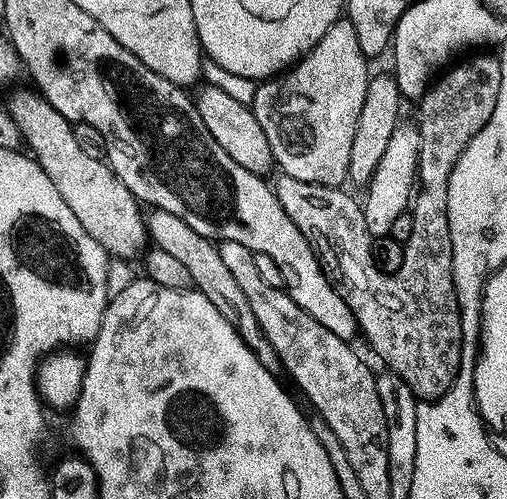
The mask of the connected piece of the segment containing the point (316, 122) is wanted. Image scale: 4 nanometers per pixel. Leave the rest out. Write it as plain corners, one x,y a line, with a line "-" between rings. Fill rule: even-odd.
339,18
315,48
281,79
267,78
258,84
252,105
256,122
260,122
264,138
268,138
274,164
282,167
285,175
329,188
347,183
352,137
356,134
360,106
364,106
364,94
372,75
366,64
368,58
360,50
356,26
348,18

